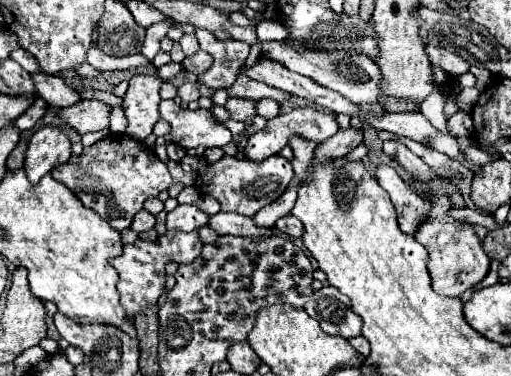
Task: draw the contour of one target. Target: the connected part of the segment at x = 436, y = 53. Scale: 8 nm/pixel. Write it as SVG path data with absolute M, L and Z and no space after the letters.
M429 45L427 49L427 55L429 55L429 61L433 67L441 67L443 71L451 73L451 75L463 75L469 71L469 63L465 59L461 59L459 55L443 49L443 47L433 47Z

